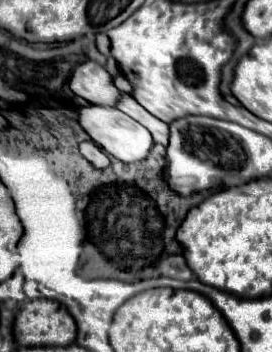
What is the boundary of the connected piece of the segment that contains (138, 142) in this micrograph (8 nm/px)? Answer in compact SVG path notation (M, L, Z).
M97 105L83 107L83 109L79 109L79 125L85 129L85 133L97 145L101 145L109 155L113 155L115 159L119 159L123 163L133 163L133 161L145 159L149 149L153 147L151 133L143 125L139 125L135 119L131 119L129 115L121 113L115 107L97 107Z

